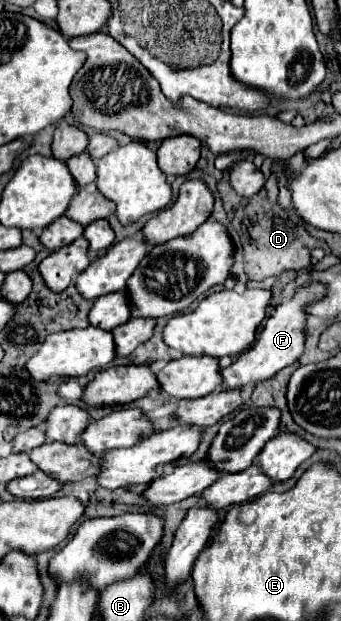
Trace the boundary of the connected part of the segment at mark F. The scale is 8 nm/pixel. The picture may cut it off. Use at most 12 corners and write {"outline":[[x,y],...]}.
{"outline":[[296,289],[260,337],[222,369],[224,389],[272,379],[304,351],[304,301]]}

